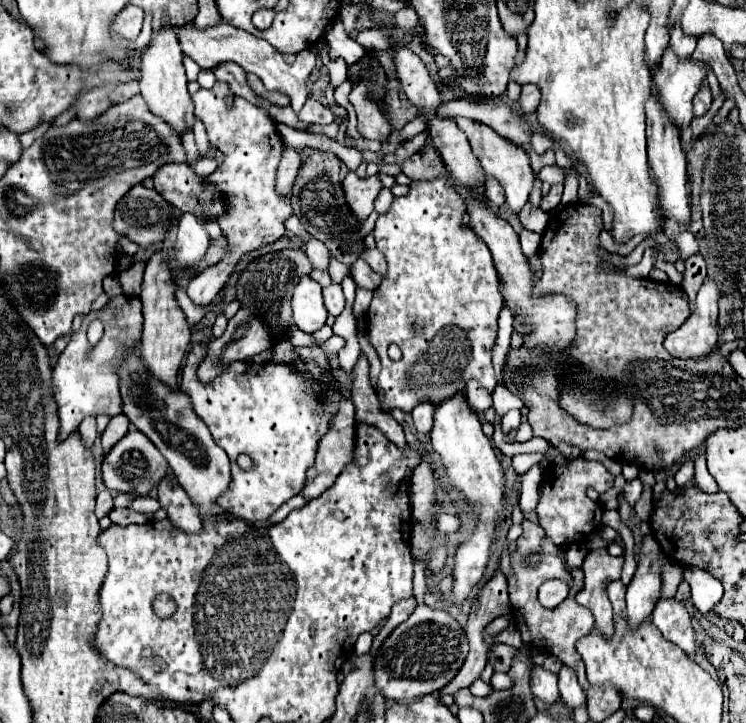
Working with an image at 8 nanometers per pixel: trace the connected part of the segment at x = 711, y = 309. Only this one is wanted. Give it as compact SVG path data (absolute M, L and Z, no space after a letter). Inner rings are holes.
M707 277L697 291L695 309L687 321L663 341L663 347L673 357L701 361L711 355L717 345L717 299L719 287Z

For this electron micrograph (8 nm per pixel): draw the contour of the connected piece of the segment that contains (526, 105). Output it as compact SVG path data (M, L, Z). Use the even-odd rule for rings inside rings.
M523 85L521 97L519 97L519 107L525 113L531 113L531 111L535 111L537 103L539 103L539 89L535 89L535 85Z

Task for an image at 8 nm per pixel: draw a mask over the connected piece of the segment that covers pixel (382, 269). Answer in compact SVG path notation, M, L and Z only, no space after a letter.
M373 249L373 251L365 251L361 257L369 263L369 267L371 267L375 273L379 273L381 277L387 275L387 261L385 261L383 253L379 253L377 249Z

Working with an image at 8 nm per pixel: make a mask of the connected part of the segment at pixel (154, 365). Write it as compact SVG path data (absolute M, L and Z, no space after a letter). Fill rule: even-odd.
M155 253L147 261L147 267L145 267L143 285L141 285L141 301L143 301L143 319L145 321L143 321L143 337L139 343L139 355L141 355L141 361L143 361L145 369L149 371L149 375L153 375L157 381L167 385L169 389L175 389L179 365L185 357L191 331L189 331L189 323L187 323L181 307L175 301L171 271L165 265L165 259L167 257L163 253Z

